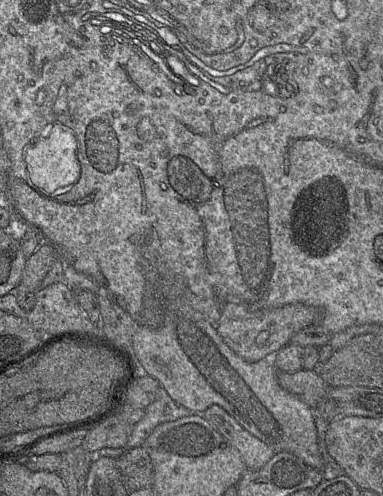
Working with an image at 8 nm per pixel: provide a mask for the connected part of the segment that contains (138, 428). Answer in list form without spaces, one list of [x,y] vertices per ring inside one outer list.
[[[160,386],[157,397],[153,403],[145,409],[143,418],[133,425],[132,433],[122,448],[102,448],[93,454],[93,460],[100,457],[117,459],[132,448],[141,447],[152,431],[164,422],[175,421],[182,417],[195,414],[188,408],[176,403]]]

